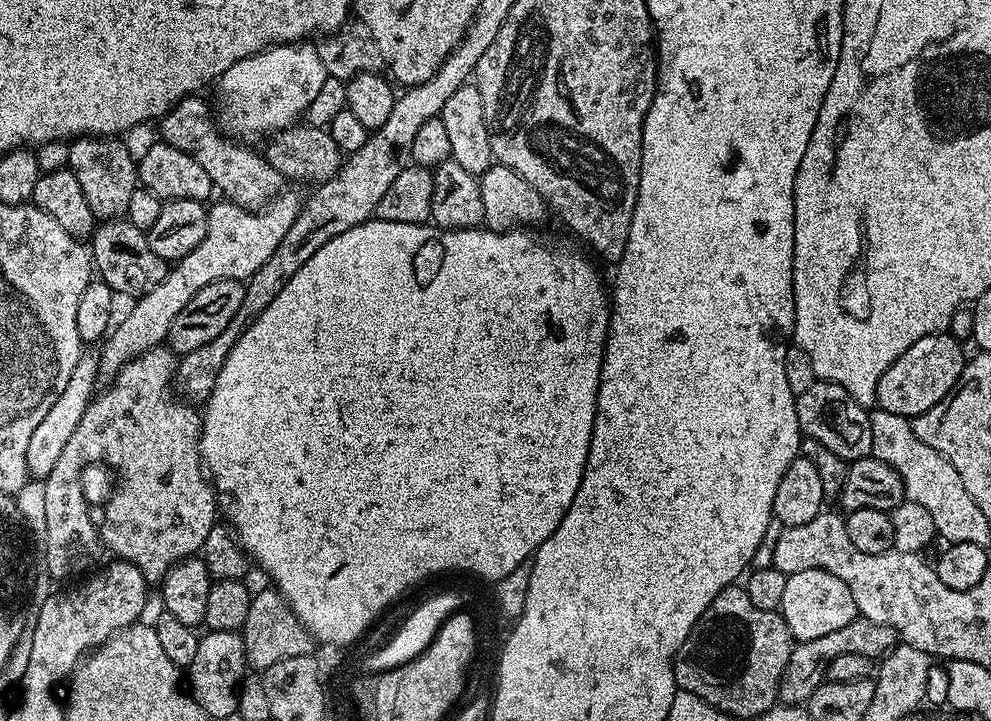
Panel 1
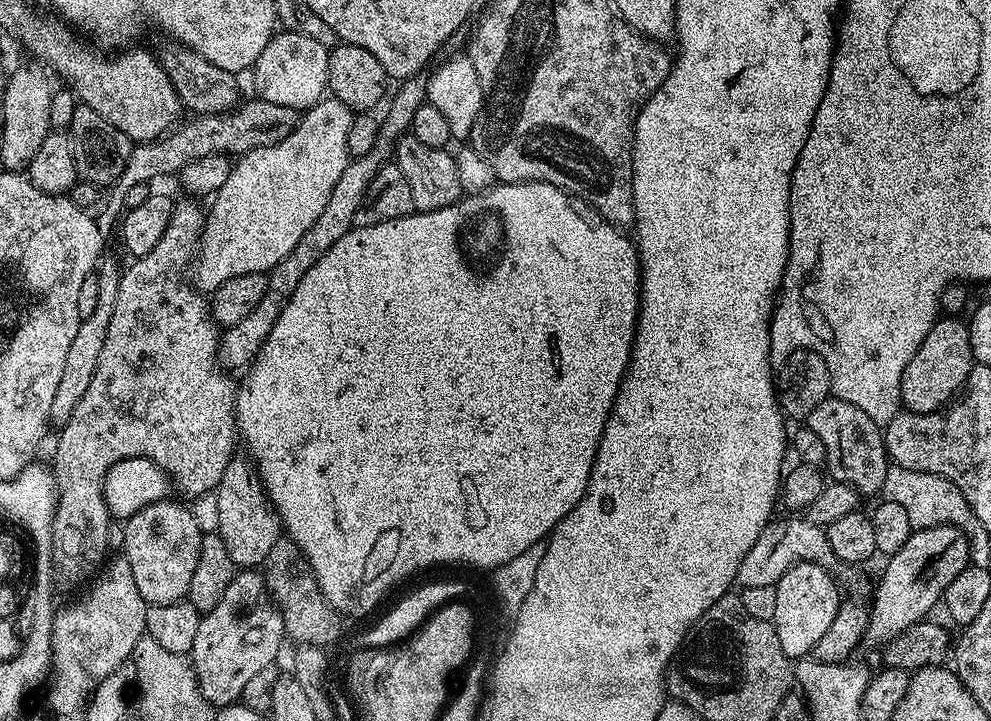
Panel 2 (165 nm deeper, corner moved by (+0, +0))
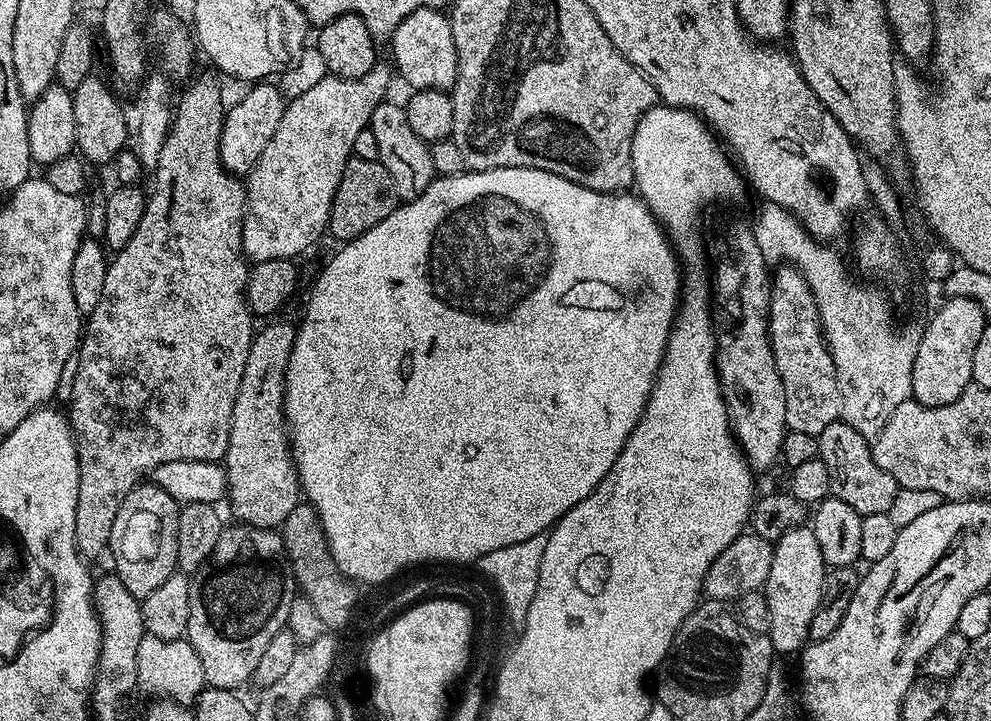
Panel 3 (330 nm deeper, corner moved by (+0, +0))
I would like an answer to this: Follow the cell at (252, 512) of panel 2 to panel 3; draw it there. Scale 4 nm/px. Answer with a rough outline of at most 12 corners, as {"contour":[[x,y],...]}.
{"contour":[[297,325],[252,337],[222,461],[227,503],[279,529],[302,489],[284,422]]}

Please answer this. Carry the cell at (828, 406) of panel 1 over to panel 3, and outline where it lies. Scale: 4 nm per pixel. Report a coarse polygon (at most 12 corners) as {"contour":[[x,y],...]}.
{"contour":[[839,420],[819,457],[832,495],[863,517],[887,513],[900,487],[869,439]]}

